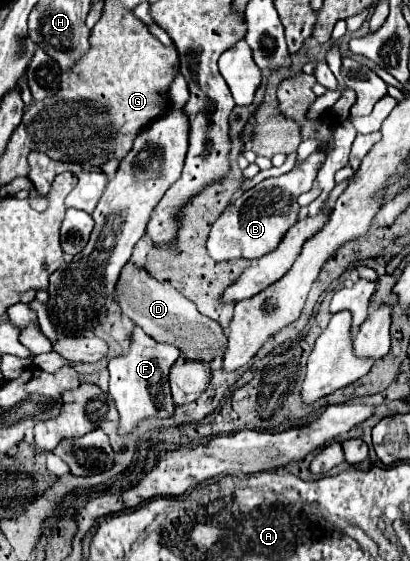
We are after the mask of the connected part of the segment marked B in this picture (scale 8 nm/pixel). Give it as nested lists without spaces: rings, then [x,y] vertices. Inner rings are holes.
[[[315,151],[301,167],[273,179],[265,179],[257,183],[253,189],[241,193],[227,209],[225,213],[213,223],[209,239],[207,239],[207,251],[213,259],[225,261],[225,259],[261,259],[263,255],[277,249],[283,235],[291,225],[297,221],[297,197],[313,187],[317,169],[325,161],[325,155],[321,151]]]

